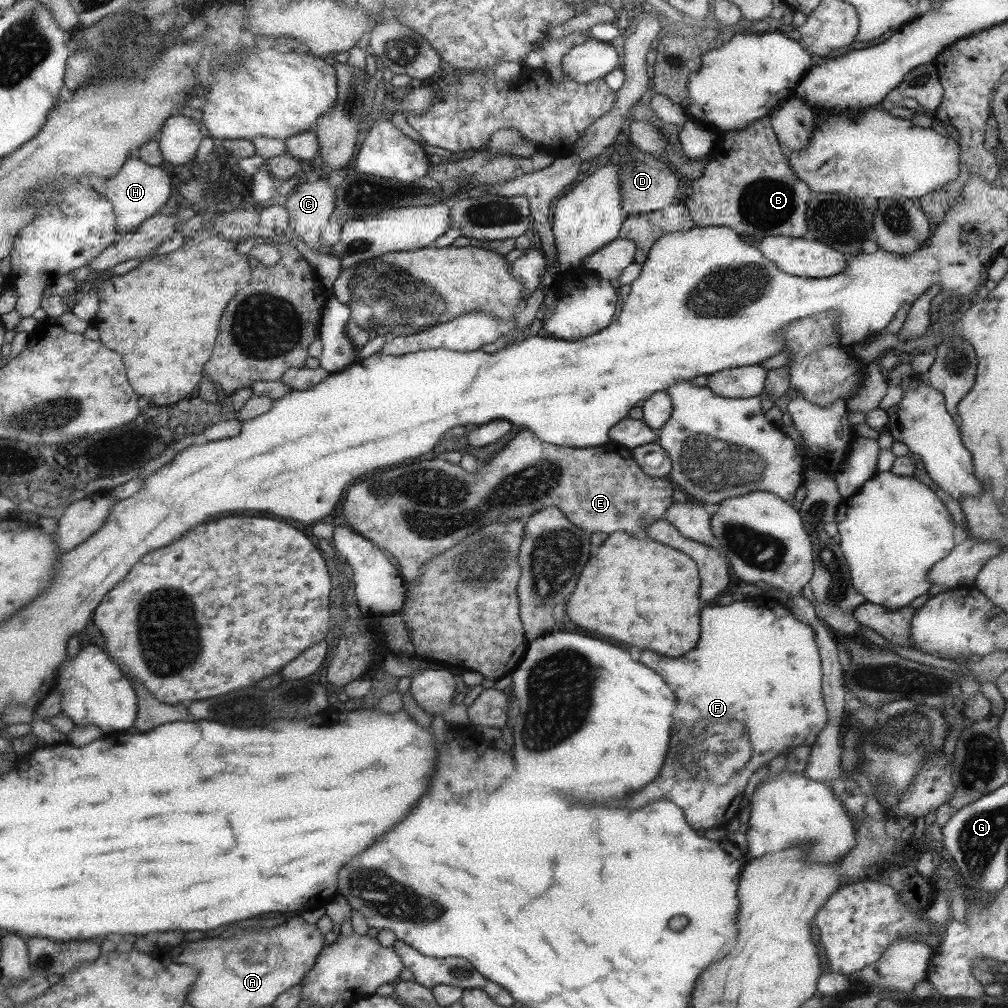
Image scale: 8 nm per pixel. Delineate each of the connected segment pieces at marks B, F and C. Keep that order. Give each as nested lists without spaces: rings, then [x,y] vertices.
[[[769,116],[758,118],[743,130],[719,134],[719,144],[709,152],[709,160],[702,175],[691,181],[684,197],[687,210],[694,219],[695,227],[726,226],[745,236],[789,236],[799,238],[806,232],[806,210],[811,197],[810,187],[794,175],[785,157],[783,146],[772,129]]]
[[[745,598],[736,600],[729,606],[709,606],[703,608],[703,638],[699,638],[699,646],[695,646],[695,650],[691,650],[689,654],[683,654],[679,658],[667,658],[663,660],[663,656],[659,656],[657,652],[651,650],[641,650],[639,654],[639,662],[647,662],[647,666],[651,670],[659,670],[659,674],[663,674],[663,678],[667,678],[667,682],[671,682],[671,686],[675,686],[675,694],[679,694],[679,714],[673,713],[671,719],[671,740],[669,740],[669,748],[667,748],[666,758],[663,760],[663,766],[659,776],[651,782],[651,786],[647,786],[647,790],[641,790],[639,794],[633,794],[631,798],[623,800],[623,806],[629,810],[637,810],[643,808],[645,804],[649,804],[651,800],[665,800],[674,803],[675,806],[682,810],[686,817],[686,822],[695,830],[698,828],[714,828],[723,820],[737,816],[739,812],[739,804],[743,791],[747,786],[747,779],[757,772],[761,766],[769,763],[769,760],[779,755],[787,755],[796,747],[805,746],[810,748],[817,734],[821,732],[828,724],[828,710],[823,706],[823,694],[821,694],[821,664],[819,664],[819,655],[817,654],[817,646],[815,646],[815,636],[813,630],[808,624],[797,622],[791,614],[787,614],[787,610],[783,607],[761,608],[761,606],[753,606],[751,602],[747,602]]]
[[[321,177],[310,183],[301,180],[283,204],[288,212],[288,226],[302,244],[313,250],[319,245],[321,229],[335,210],[335,187],[330,179]]]

